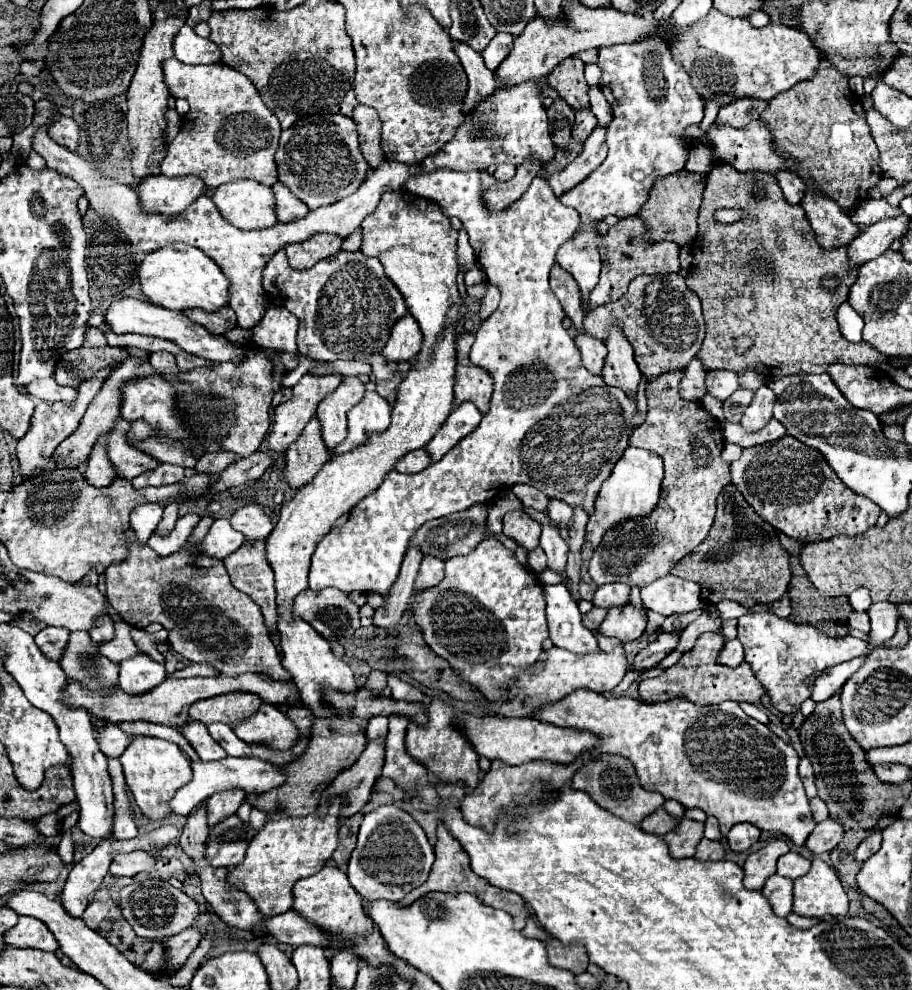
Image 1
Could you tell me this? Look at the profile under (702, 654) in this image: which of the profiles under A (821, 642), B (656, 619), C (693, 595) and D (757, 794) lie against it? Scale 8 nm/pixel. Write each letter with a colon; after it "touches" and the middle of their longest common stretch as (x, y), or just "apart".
A: touches (755, 676)
B: apart
C: apart
D: touches (689, 701)

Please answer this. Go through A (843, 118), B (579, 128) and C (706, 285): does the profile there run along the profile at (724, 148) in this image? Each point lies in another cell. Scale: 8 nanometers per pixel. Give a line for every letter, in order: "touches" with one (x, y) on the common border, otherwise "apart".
A: touches (775, 146)
B: apart
C: touches (742, 171)

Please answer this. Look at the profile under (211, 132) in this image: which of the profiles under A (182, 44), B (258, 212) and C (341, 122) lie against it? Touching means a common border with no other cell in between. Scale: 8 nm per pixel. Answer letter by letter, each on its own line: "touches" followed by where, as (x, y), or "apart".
A: touches (195, 64)
B: touches (242, 179)
C: touches (274, 155)

